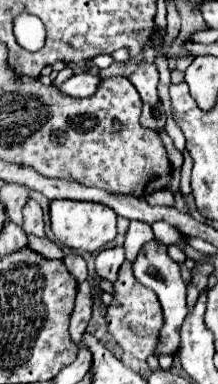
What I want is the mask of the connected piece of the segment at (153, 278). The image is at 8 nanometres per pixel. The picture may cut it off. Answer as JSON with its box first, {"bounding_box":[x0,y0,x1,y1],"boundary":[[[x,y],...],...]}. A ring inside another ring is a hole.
{"bounding_box":[133,240,187,354],"boundary":[[[151,240],[147,244],[141,246],[137,258],[133,260],[133,272],[135,278],[147,286],[149,290],[153,290],[163,306],[163,314],[165,314],[165,326],[161,328],[161,340],[157,346],[157,354],[175,354],[179,350],[179,328],[183,324],[183,318],[187,316],[187,302],[185,302],[185,290],[187,284],[181,280],[179,274],[179,264],[173,262],[167,254],[167,246],[159,240]]]}

